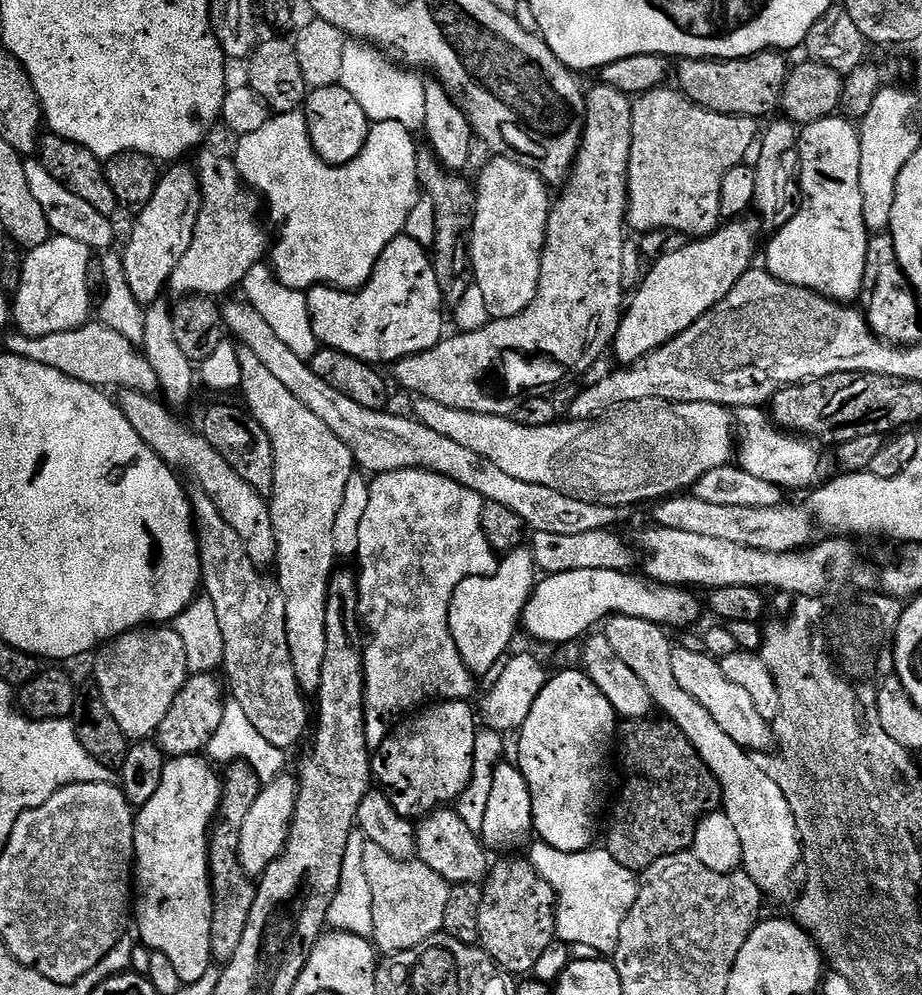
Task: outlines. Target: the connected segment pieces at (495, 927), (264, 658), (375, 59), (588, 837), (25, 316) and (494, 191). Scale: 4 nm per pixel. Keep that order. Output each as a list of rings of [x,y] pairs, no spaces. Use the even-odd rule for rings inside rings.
[[[500,858],[500,860],[491,865],[488,869],[488,875],[483,881],[482,887],[484,889],[484,897],[482,898],[482,914],[478,914],[478,930],[480,931],[480,938],[478,941],[479,947],[487,952],[488,956],[495,962],[498,967],[504,969],[509,974],[517,974],[516,972],[524,972],[520,974],[528,974],[533,971],[538,962],[538,958],[542,958],[542,954],[546,951],[546,946],[550,946],[557,939],[556,935],[556,891],[550,886],[550,882],[546,882],[546,878],[542,878],[538,874],[538,870],[532,864],[531,859],[524,858],[524,860],[512,860],[516,858]]]
[[[202,491],[191,493],[192,521],[196,524],[196,541],[200,547],[200,576],[202,588],[214,602],[214,611],[218,614],[218,626],[222,629],[224,643],[224,663],[222,672],[228,675],[227,687],[231,699],[238,702],[242,710],[246,710],[246,718],[250,718],[259,734],[272,746],[283,750],[291,750],[310,728],[310,700],[298,686],[298,678],[294,674],[294,662],[290,662],[290,642],[286,642],[286,598],[282,594],[279,583],[271,575],[250,562],[250,554],[246,554],[246,546],[242,546],[242,538],[234,531],[234,526],[218,514],[218,506]]]
[[[363,42],[349,43],[344,49],[340,84],[350,90],[350,94],[354,94],[358,106],[366,110],[369,121],[378,124],[402,122],[402,126],[406,126],[409,132],[419,133],[426,122],[426,90],[425,81],[416,76],[419,75],[401,70],[395,63],[385,59],[377,49]]]
[[[577,670],[577,672],[560,672],[556,677],[553,675],[546,680],[544,689],[534,699],[529,717],[526,718],[524,724],[518,729],[518,736],[520,736],[520,760],[518,759],[518,767],[524,773],[524,777],[528,783],[528,789],[530,790],[530,798],[532,799],[532,827],[535,835],[543,843],[554,846],[554,850],[562,850],[563,852],[587,852],[589,848],[597,843],[596,815],[600,812],[600,795],[608,788],[608,759],[611,756],[613,759],[614,745],[618,740],[618,717],[614,706],[610,706],[606,694],[602,694],[602,690],[598,690],[598,686],[594,686],[594,682],[588,677],[587,672],[583,670]]]
[[[53,235],[42,246],[25,255],[22,286],[14,294],[14,324],[27,336],[58,334],[89,323],[88,311],[93,311],[94,296],[88,293],[88,267],[92,264],[93,249],[74,242],[74,238]]]
[[[493,155],[491,159],[492,161],[481,170],[480,177],[474,180],[476,217],[474,218],[474,230],[472,231],[472,279],[478,286],[478,290],[482,290],[483,296],[486,298],[486,310],[489,317],[493,320],[505,320],[506,318],[514,318],[518,314],[522,314],[522,310],[526,310],[526,306],[530,306],[530,302],[534,302],[534,294],[538,294],[540,257],[544,255],[544,243],[546,242],[546,234],[548,233],[548,214],[552,210],[553,201],[550,199],[550,196],[548,200],[549,185],[544,183],[544,179],[537,172],[530,170],[526,166],[522,166],[508,156]]]

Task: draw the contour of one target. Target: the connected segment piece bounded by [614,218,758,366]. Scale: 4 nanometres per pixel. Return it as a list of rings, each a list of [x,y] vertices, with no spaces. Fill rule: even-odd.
[[[749,218],[733,219],[731,222],[725,223],[723,226],[717,228],[715,232],[711,232],[709,236],[689,239],[687,242],[684,242],[684,245],[682,245],[681,248],[676,248],[673,252],[671,252],[671,250],[665,251],[651,261],[652,269],[649,267],[647,271],[643,273],[643,277],[638,287],[631,293],[630,299],[627,301],[626,307],[621,315],[620,325],[616,331],[614,352],[616,348],[616,356],[620,359],[619,363],[621,365],[627,366],[634,362],[638,362],[644,356],[649,356],[654,350],[661,348],[666,342],[673,340],[678,334],[690,330],[690,326],[694,326],[694,322],[698,322],[698,318],[702,318],[715,304],[722,302],[722,298],[726,298],[726,294],[730,294],[730,290],[734,290],[736,283],[753,267],[754,261],[752,261],[752,259],[756,256],[756,226],[758,230],[758,224],[757,221],[755,224],[754,221],[748,219]]]

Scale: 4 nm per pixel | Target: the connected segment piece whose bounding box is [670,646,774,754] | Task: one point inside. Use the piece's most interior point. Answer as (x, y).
(700, 675)

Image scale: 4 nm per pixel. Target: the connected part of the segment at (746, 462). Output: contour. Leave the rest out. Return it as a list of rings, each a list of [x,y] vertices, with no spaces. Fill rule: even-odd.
[[[763,407],[741,408],[738,412],[738,466],[762,482],[774,482],[785,490],[811,490],[825,483],[824,456],[811,439],[789,434],[772,423],[772,417]]]

